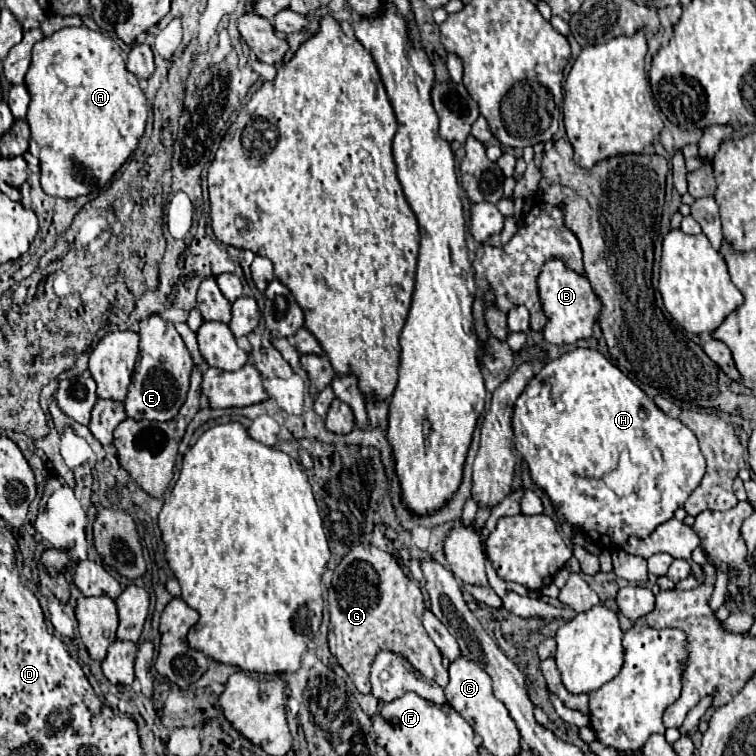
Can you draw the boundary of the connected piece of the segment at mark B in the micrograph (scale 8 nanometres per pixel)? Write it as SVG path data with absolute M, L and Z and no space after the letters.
M551 258L543 264L539 276L537 276L537 290L543 306L543 314L547 318L547 324L543 328L543 338L549 344L555 346L567 346L583 338L591 338L591 328L599 318L601 312L601 300L593 292L591 282L585 274L577 274L571 268L565 266L565 260Z

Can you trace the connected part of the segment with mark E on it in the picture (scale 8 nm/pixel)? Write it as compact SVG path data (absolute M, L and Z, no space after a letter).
M153 314L141 320L139 330L139 362L133 372L133 382L129 384L125 398L125 412L135 420L157 420L167 422L177 416L179 408L185 402L189 390L189 376L193 370L193 358L187 350L183 338L171 322L165 322L161 316Z

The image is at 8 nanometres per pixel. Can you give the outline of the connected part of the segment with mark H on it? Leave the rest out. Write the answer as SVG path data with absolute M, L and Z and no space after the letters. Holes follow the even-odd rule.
M577 348L547 362L541 372L529 380L527 388L515 402L513 432L515 448L529 464L533 482L547 492L565 520L589 536L589 542L601 550L611 548L611 544L627 542L633 534L639 538L649 536L659 524L673 518L673 512L685 504L705 474L705 458L695 434L679 420L663 414L655 402L617 366L597 350L589 348ZM529 386L539 386L539 392L535 394ZM623 450L629 450L631 460L645 468L629 496L615 494L605 482L605 476L617 468L619 454Z

